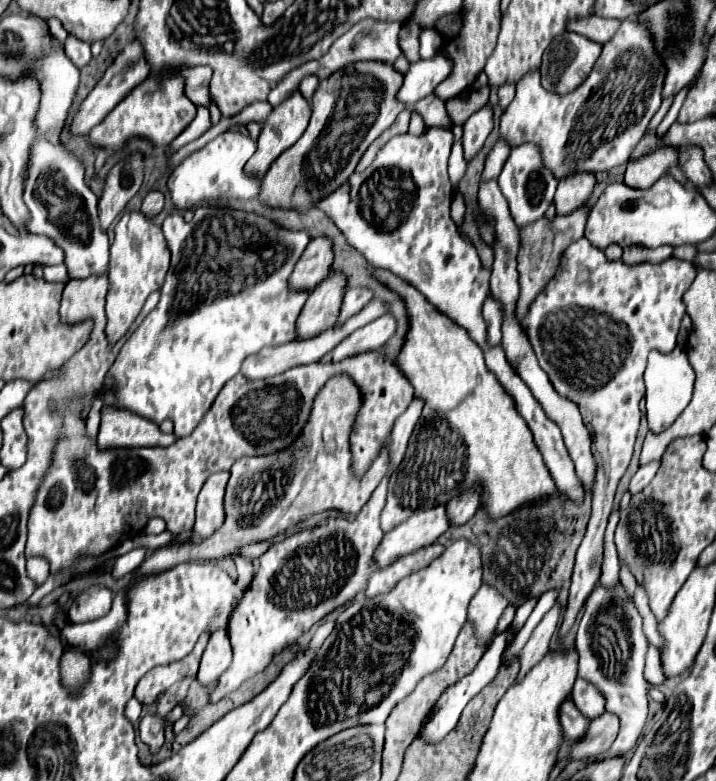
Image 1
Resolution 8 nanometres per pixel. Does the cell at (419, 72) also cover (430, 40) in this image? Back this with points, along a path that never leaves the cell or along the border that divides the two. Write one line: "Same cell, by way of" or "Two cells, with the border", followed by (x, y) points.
Two cells, with the border (421, 58), (432, 58), (434, 57), (434, 55), (436, 55), (436, 53), (438, 53), (439, 50), (444, 49)

